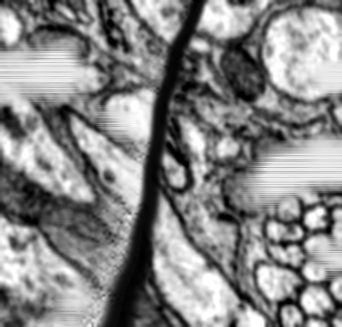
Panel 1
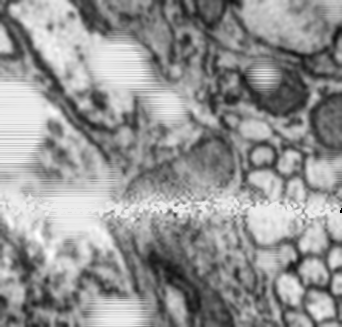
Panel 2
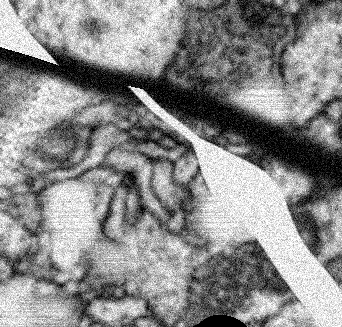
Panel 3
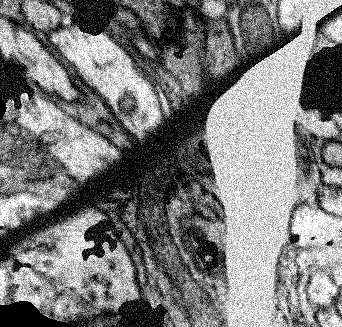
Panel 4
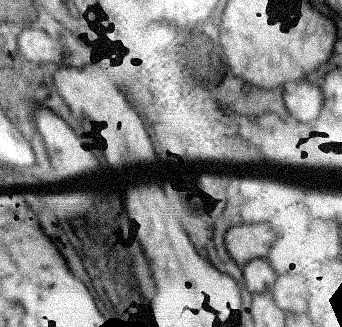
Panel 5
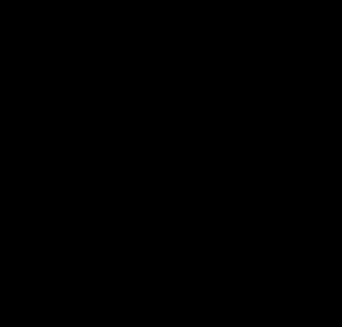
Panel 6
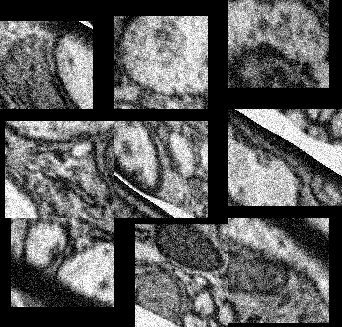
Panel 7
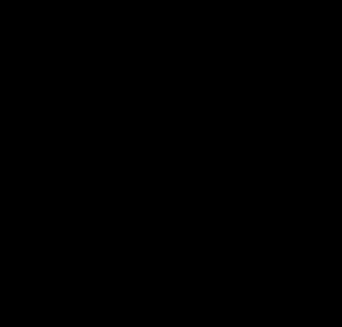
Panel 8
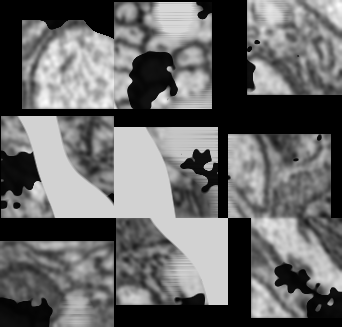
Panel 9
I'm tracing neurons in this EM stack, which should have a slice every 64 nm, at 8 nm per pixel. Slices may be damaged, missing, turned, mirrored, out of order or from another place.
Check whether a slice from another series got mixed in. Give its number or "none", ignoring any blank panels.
3

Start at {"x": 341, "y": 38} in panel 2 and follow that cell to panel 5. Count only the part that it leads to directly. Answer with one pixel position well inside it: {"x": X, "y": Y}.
{"x": 305, "y": 102}

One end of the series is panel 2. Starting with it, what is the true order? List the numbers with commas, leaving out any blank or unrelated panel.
2, 4, 9, 7, 1, 5

